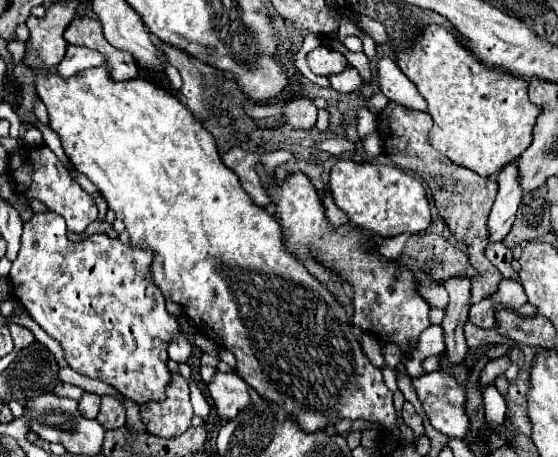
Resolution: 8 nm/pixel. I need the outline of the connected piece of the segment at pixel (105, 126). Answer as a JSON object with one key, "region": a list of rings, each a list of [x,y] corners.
{"region":[[[102,65],[102,67],[94,67],[94,69],[86,69],[82,73],[76,73],[74,77],[60,77],[56,71],[46,71],[46,73],[38,73],[36,75],[36,93],[42,99],[42,103],[48,109],[48,119],[50,119],[50,127],[58,133],[64,153],[68,155],[70,163],[76,167],[76,171],[80,171],[82,175],[86,175],[102,193],[102,197],[106,199],[108,207],[116,213],[118,219],[124,221],[126,231],[130,233],[130,243],[134,247],[140,249],[150,249],[154,253],[154,261],[152,261],[152,277],[154,283],[160,287],[162,295],[172,299],[174,303],[182,303],[186,315],[196,323],[196,327],[200,331],[204,331],[212,341],[216,341],[220,347],[226,347],[228,351],[234,353],[236,357],[236,373],[250,385],[254,387],[262,397],[278,403],[284,411],[288,411],[290,415],[296,415],[298,425],[304,431],[316,431],[320,427],[332,425],[338,419],[364,419],[364,421],[372,421],[372,423],[380,423],[384,427],[386,439],[388,441],[396,441],[398,439],[398,427],[396,427],[396,411],[392,405],[392,391],[384,385],[382,379],[382,371],[378,367],[374,367],[368,357],[364,355],[360,343],[356,341],[354,333],[352,333],[352,323],[344,311],[344,307],[334,299],[334,295],[316,279],[312,277],[306,267],[294,259],[294,255],[290,255],[282,243],[282,231],[278,221],[266,211],[266,209],[258,209],[258,205],[254,205],[250,201],[250,197],[246,197],[246,191],[242,189],[238,177],[234,177],[234,173],[222,163],[218,149],[216,149],[216,141],[214,137],[202,127],[202,123],[198,123],[192,113],[170,93],[166,93],[164,89],[156,87],[154,83],[136,77],[130,81],[114,81],[110,75],[110,67]]]}

